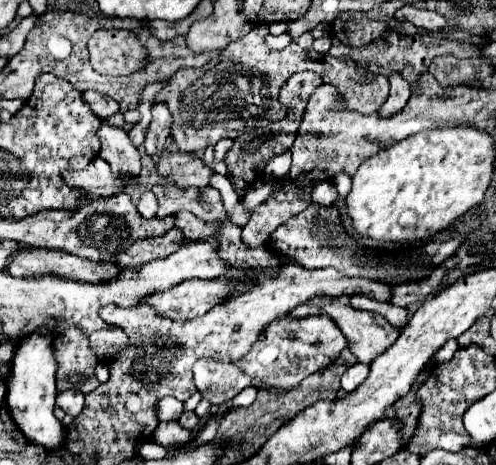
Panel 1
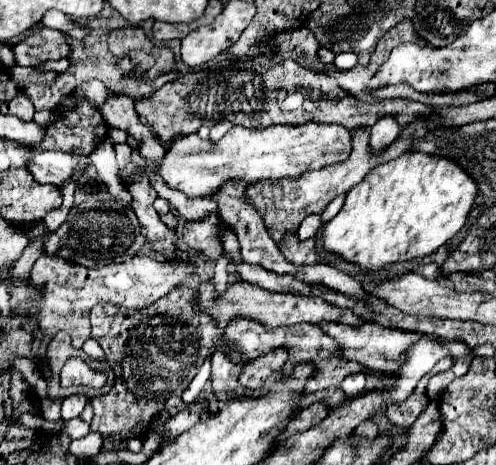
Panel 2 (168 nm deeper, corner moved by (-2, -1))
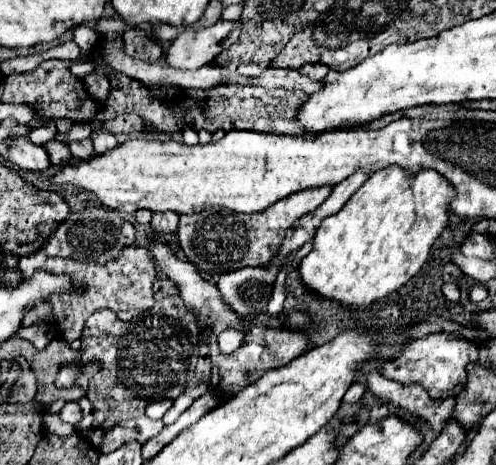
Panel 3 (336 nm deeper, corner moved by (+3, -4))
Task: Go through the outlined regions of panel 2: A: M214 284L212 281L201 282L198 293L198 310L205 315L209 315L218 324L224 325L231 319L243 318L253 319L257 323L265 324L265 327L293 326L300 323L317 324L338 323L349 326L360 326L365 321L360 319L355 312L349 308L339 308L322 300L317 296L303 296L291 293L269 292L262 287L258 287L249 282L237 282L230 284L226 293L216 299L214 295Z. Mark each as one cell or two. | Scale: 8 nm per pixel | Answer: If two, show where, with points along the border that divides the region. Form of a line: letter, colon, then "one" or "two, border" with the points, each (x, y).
A: one

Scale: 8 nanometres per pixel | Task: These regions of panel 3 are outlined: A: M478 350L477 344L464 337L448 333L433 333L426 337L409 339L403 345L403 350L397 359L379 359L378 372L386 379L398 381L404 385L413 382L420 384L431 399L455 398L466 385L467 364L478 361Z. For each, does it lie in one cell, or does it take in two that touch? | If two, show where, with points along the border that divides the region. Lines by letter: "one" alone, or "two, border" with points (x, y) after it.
A: one

